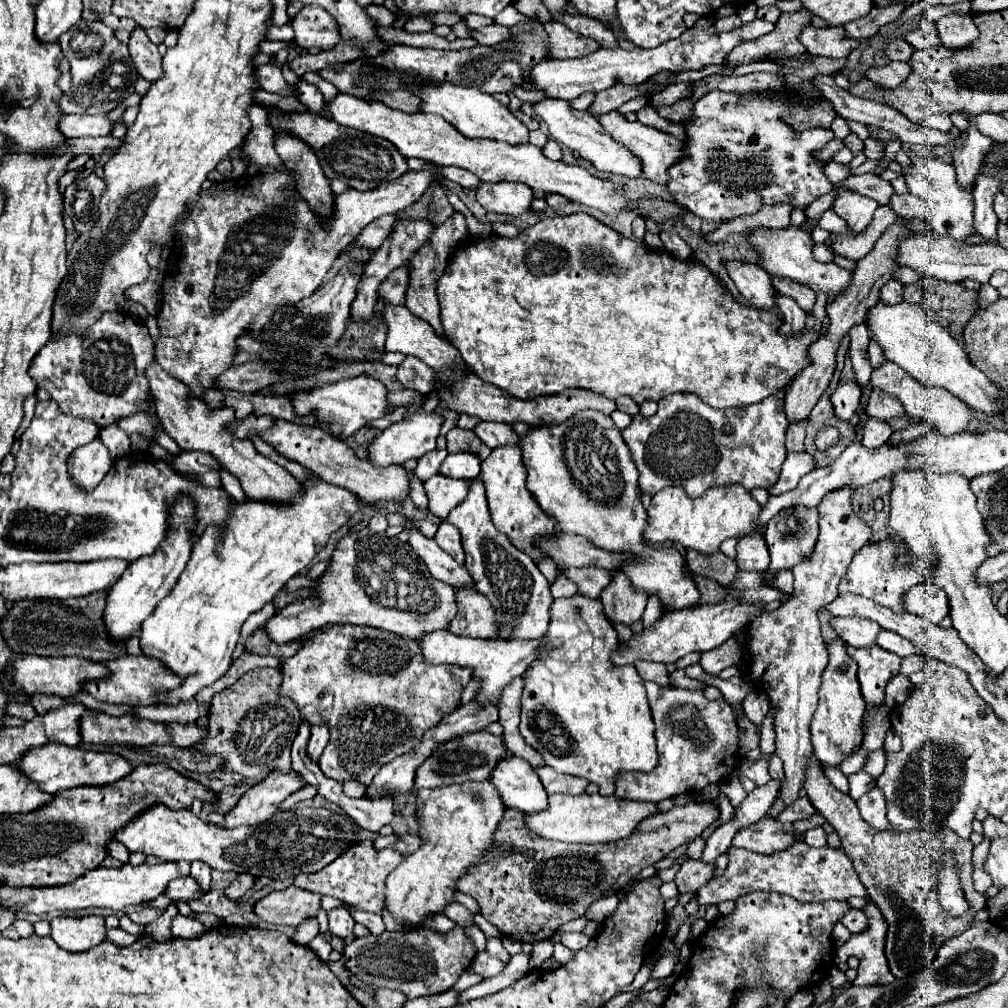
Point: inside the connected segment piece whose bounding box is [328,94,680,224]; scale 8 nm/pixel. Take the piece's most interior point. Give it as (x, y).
(431, 138)

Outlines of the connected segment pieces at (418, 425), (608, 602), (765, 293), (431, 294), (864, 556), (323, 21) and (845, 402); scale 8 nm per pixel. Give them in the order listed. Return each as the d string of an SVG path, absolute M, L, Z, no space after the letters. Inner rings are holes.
M418 408L416 412L408 414L404 420L388 426L368 448L368 456L370 462L376 466L392 466L392 464L404 464L410 458L420 458L426 452L436 448L436 438L440 434L440 426L442 426L444 418L436 412L424 412L422 408Z
M614 572L612 582L600 594L604 614L610 620L628 626L642 618L642 612L646 608L646 598L648 598L646 592L634 590L632 584L628 584L628 576L624 576L624 572Z
M724 260L724 268L750 306L760 310L774 308L774 288L770 274L762 266L742 260Z
M454 212L444 224L434 228L432 236L426 240L426 244L406 262L410 270L410 284L406 288L406 306L410 312L426 320L438 336L442 336L442 324L440 324L440 308L438 308L438 298L436 298L436 282L444 274L444 268L448 266L450 256L456 252L456 248L468 238L468 228L466 228L466 218L460 212Z
M892 538L860 548L856 552L856 556L852 558L852 564L848 566L848 572L840 580L838 590L842 594L844 592L860 594L860 596L870 598L872 602L876 602L876 604L880 604L884 608L890 608L892 612L900 614L902 612L902 594L908 588L924 582L926 580L926 572L928 572L928 562L922 562L914 554L910 554L910 558L912 558L910 566L898 566L898 564L894 564L894 558L900 556L900 554L902 554L902 544L898 540L892 540Z
M304 6L304 8L296 14L296 18L292 20L292 28L294 28L294 34L296 34L294 42L296 42L298 46L302 46L302 48L312 48L312 46L316 46L316 48L320 48L320 50L330 50L330 48L334 48L334 46L340 42L340 32L338 32L336 20L334 20L324 8L320 8L320 6Z
M844 380L838 384L838 388L832 394L834 412L840 420L850 420L854 412L858 410L858 402L862 396L862 388L854 380Z

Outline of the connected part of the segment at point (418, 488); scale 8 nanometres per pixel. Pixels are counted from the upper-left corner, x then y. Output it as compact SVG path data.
M414 472L408 474L408 480L410 480L410 498L412 498L412 502L414 502L418 508L428 508L428 498L426 498L426 494L424 494L422 482L416 478Z

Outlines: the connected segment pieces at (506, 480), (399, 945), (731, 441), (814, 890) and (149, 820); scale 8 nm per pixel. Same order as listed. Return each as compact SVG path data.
M502 446L492 450L492 454L482 462L482 478L494 526L508 536L512 546L526 552L532 560L548 558L548 554L538 548L536 542L554 538L558 534L558 524L538 508L536 500L526 490L526 468L522 464L520 446Z
M460 926L444 934L418 928L414 932L384 932L382 936L354 938L344 948L344 960L346 968L362 982L376 988L400 990L408 998L418 998L450 990L462 972L470 968L476 952L476 946Z
M678 392L660 400L658 412L654 416L650 418L634 416L632 424L626 430L622 430L622 436L640 472L638 484L644 494L654 496L666 486L682 486L690 498L696 498L702 496L712 486L740 484L746 490L770 488L778 480L786 456L786 446L784 446L786 430L788 430L788 420L784 414L784 392L776 392L758 404L750 404L738 410L736 408L716 410L704 404L696 394Z
M798 842L792 848L764 856L754 854L750 850L742 848L728 848L730 864L724 870L724 874L718 880L708 882L700 892L696 894L700 910L698 916L704 918L706 908L712 904L720 904L724 900L736 900L748 892L754 890L766 890L766 892L778 892L788 894L796 898L798 902L824 902L824 900L848 900L852 896L868 896L864 884L860 884L856 870L852 868L852 862L842 850L834 850L830 846L824 848L812 848L806 842Z
M156 804L150 810L142 812L138 818L128 822L122 830L116 832L116 840L122 842L130 852L144 852L144 854L154 854L162 860L186 860L186 862L204 862L210 868L218 872L246 872L252 874L254 878L266 876L272 880L290 880L302 872L312 874L328 866L332 860L336 860L340 854L344 854L352 844L356 844L356 834L358 824L346 818L344 814L326 810L326 808L292 808L284 812L276 812L270 820L264 824L256 826L240 826L234 830L228 828L218 828L210 822L200 820L194 816L190 810L170 810L164 804Z

